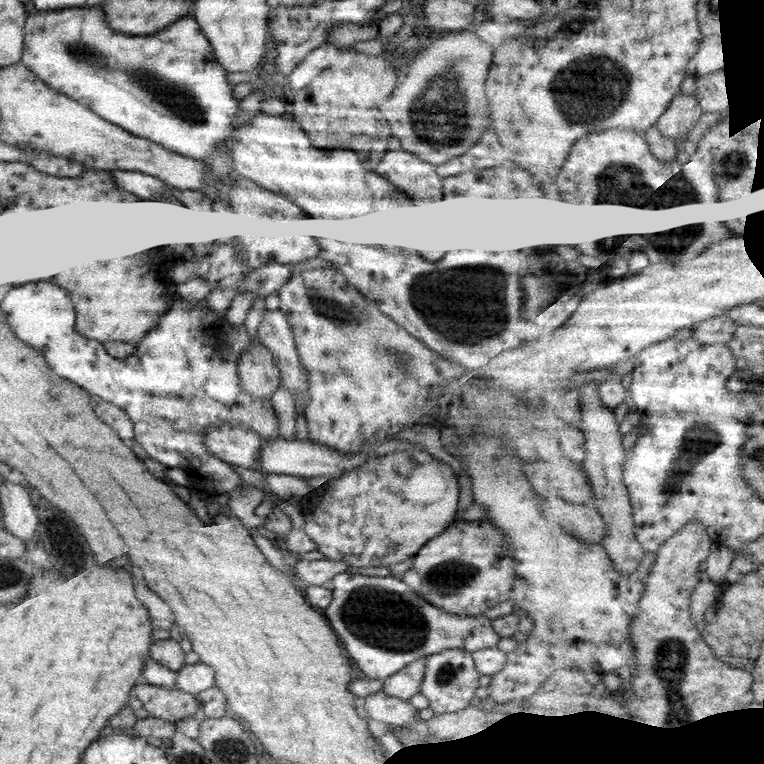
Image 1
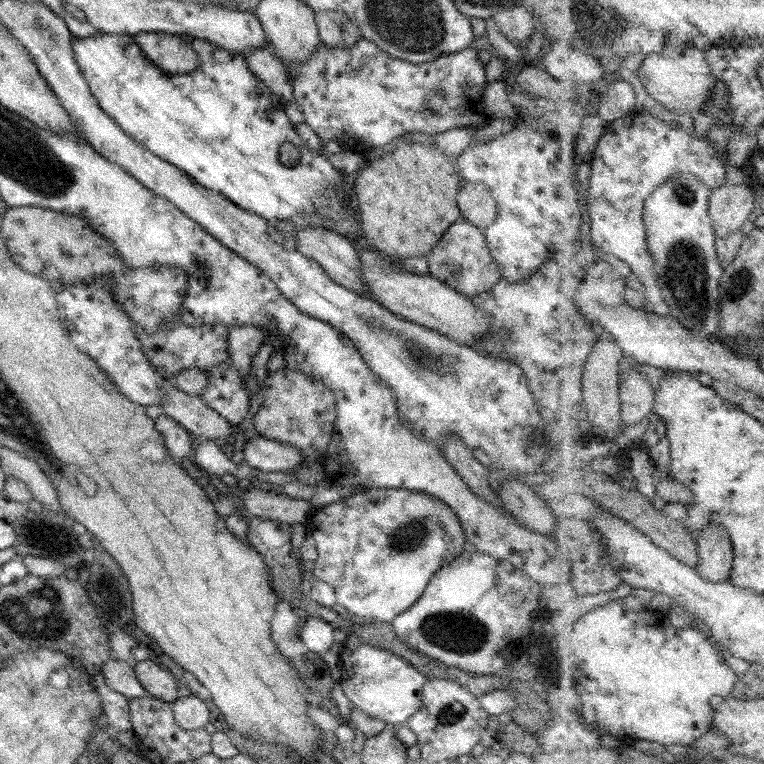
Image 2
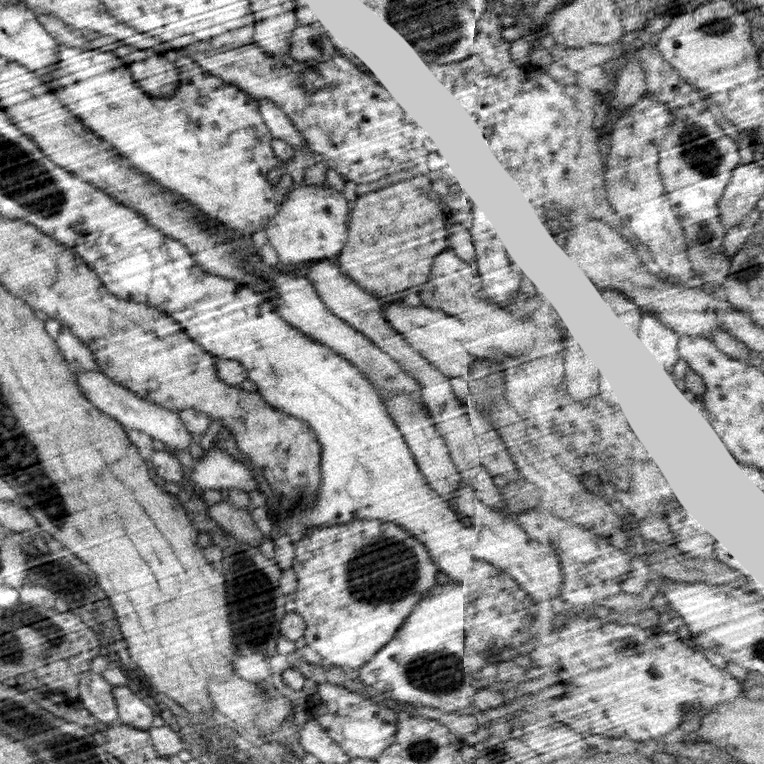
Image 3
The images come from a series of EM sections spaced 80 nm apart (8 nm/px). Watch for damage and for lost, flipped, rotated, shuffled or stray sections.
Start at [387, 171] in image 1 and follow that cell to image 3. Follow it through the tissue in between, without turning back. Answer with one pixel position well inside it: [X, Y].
[453, 287]

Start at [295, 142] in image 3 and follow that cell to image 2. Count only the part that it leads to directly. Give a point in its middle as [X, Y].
[268, 69]

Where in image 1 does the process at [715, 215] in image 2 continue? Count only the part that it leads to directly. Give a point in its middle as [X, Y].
[683, 116]

